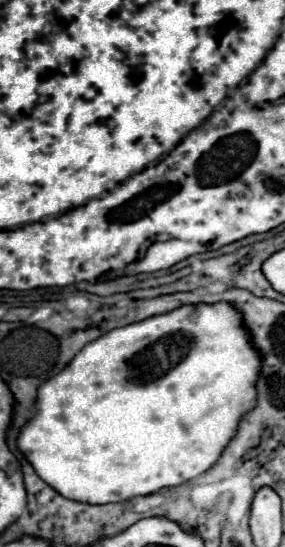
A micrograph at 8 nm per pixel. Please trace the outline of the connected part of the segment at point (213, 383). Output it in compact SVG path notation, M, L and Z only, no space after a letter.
M200 303L200 305L182 305L174 311L162 313L148 317L144 321L112 329L110 333L98 337L96 341L88 343L68 365L62 369L56 377L48 379L38 393L36 401L36 411L34 417L26 423L26 427L20 431L18 437L18 449L26 455L26 459L32 463L34 471L42 481L46 481L52 489L56 489L60 495L80 501L80 503L90 503L90 505L106 505L106 503L120 503L126 499L134 497L146 497L152 495L164 487L176 487L182 485L190 479L200 477L206 473L224 453L226 445L236 437L240 419L252 411L258 403L258 391L256 391L256 381L262 373L262 353L256 349L252 341L252 333L244 323L242 313L236 309L234 303Z

